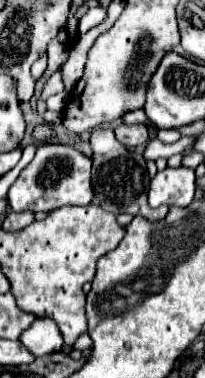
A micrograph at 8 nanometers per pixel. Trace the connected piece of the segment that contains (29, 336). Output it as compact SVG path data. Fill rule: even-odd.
M37 317L29 329L25 329L19 337L19 341L35 355L49 355L61 351L63 345L63 335L59 327L53 323L53 319L41 319Z

